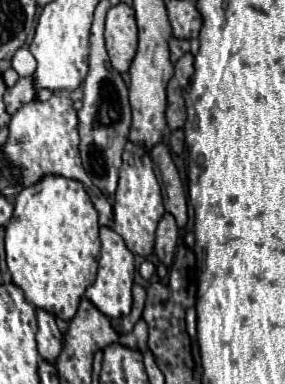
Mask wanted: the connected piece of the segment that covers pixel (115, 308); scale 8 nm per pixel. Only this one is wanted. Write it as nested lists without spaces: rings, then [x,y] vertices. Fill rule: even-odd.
[[[100,228],[102,240],[102,256],[98,262],[98,276],[90,288],[86,288],[86,298],[108,318],[120,318],[130,314],[132,306],[132,284],[134,284],[134,254],[126,248],[122,236],[118,236],[112,228]]]

